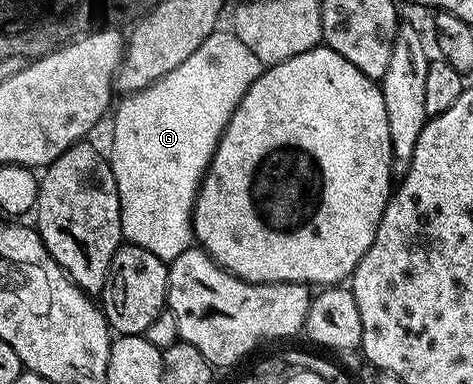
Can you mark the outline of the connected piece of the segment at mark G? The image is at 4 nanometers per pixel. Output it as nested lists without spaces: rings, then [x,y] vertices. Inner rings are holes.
[[[217,28],[173,72],[145,89],[125,95],[125,99],[117,103],[108,159],[118,184],[123,236],[129,245],[146,248],[167,262],[191,249],[194,242],[193,204],[201,180],[242,96],[246,96],[248,89],[260,79],[261,73],[262,63],[250,48],[246,48],[246,44],[242,44],[239,33],[232,31],[231,34],[228,30]]]

